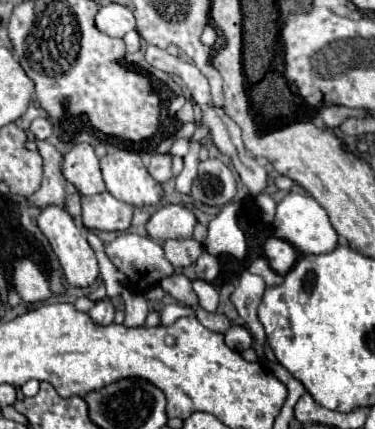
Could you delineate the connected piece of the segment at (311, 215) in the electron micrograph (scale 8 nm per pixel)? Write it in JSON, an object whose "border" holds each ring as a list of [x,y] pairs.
{"border":[[[289,193],[281,203],[277,203],[277,215],[273,221],[275,237],[289,241],[299,253],[329,253],[337,247],[339,235],[335,233],[327,213],[321,209],[321,205],[307,193]]]}

